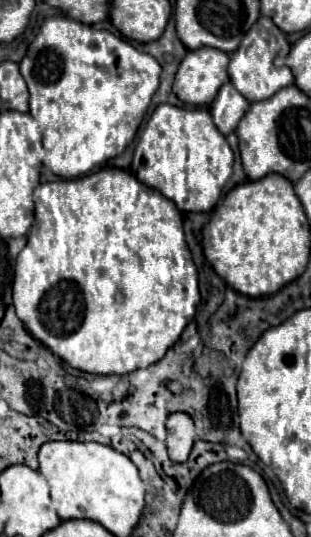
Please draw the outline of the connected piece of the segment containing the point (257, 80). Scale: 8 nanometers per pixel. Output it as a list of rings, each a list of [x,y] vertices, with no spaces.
[[[259,16],[255,26],[243,36],[241,46],[231,54],[229,62],[229,78],[235,82],[235,88],[249,100],[249,102],[259,102],[263,98],[271,98],[277,90],[283,86],[293,84],[293,72],[283,60],[289,54],[289,42],[287,36],[271,22],[267,16]]]

